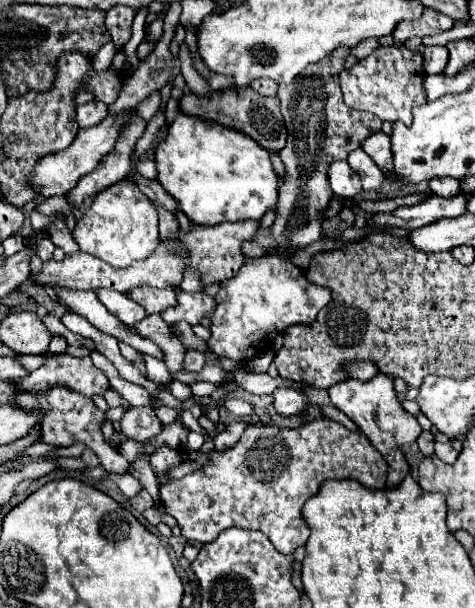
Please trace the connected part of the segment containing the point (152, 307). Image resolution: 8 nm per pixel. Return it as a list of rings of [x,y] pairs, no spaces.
[[[136,287],[132,291],[128,291],[128,297],[132,301],[136,301],[138,305],[142,305],[146,309],[148,315],[154,315],[154,313],[162,313],[166,307],[172,307],[176,305],[176,295],[170,287],[166,289],[152,289],[152,287]]]

